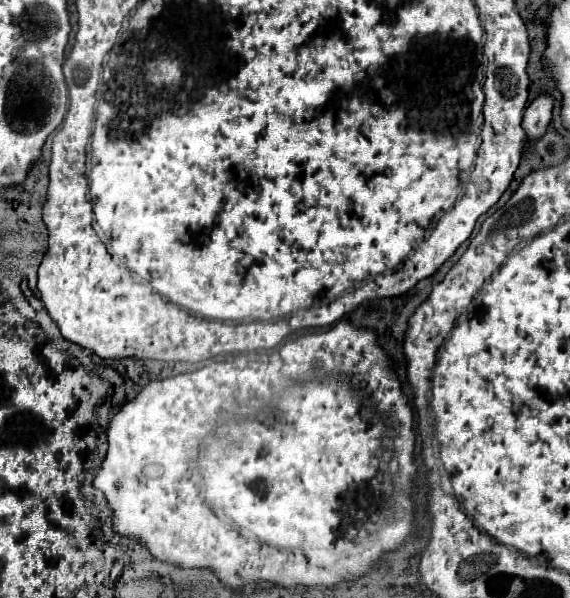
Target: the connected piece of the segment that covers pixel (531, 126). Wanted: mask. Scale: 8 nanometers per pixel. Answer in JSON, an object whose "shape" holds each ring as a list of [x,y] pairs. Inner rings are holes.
{"shape":[[[545,94],[535,98],[533,104],[525,110],[521,126],[527,134],[527,140],[535,142],[547,132],[547,126],[551,122],[551,110],[553,110],[553,98]]]}

